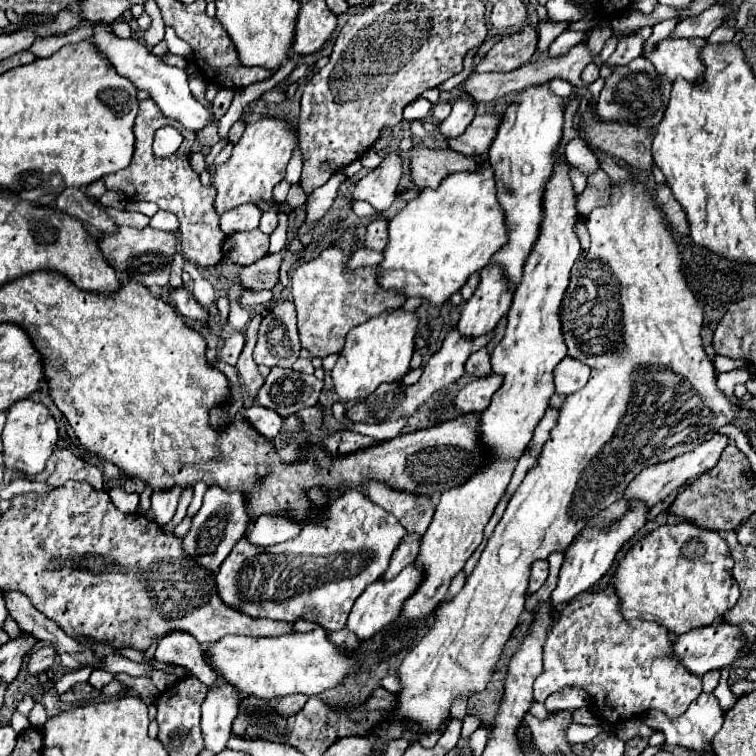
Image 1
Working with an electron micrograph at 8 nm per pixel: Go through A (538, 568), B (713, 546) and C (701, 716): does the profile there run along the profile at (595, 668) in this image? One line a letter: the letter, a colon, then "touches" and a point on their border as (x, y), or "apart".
A: apart
B: touches (636, 619)
C: touches (677, 716)

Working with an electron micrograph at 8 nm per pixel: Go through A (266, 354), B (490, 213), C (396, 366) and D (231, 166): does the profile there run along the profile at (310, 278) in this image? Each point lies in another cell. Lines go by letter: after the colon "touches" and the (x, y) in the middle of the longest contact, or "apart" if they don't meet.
A: touches (296, 324)
B: touches (385, 288)
C: touches (365, 322)
D: apart

